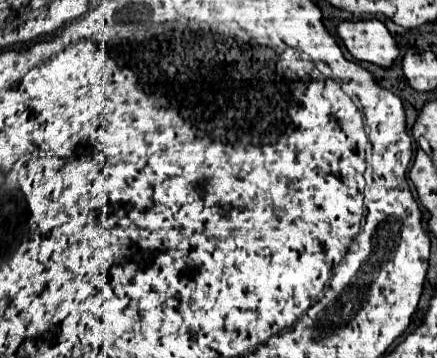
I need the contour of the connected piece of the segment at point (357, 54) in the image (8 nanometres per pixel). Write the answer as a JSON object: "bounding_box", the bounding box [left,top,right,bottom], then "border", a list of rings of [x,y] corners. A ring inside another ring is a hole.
{"bounding_box":[338,19,400,69],"border":[[[378,19],[342,21],[338,25],[338,35],[356,61],[366,61],[382,69],[390,69],[394,61],[400,59],[396,39]]]}

